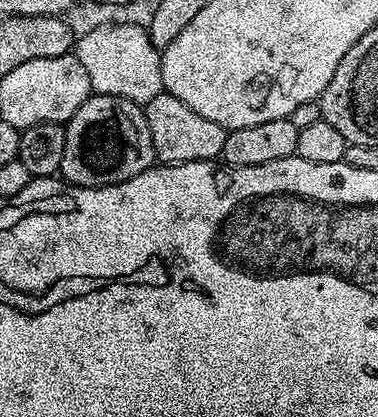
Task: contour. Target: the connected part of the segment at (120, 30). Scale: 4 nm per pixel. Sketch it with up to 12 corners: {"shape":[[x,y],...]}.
{"shape":[[96,25],[74,55],[93,94],[144,106],[164,92],[141,25]]}

